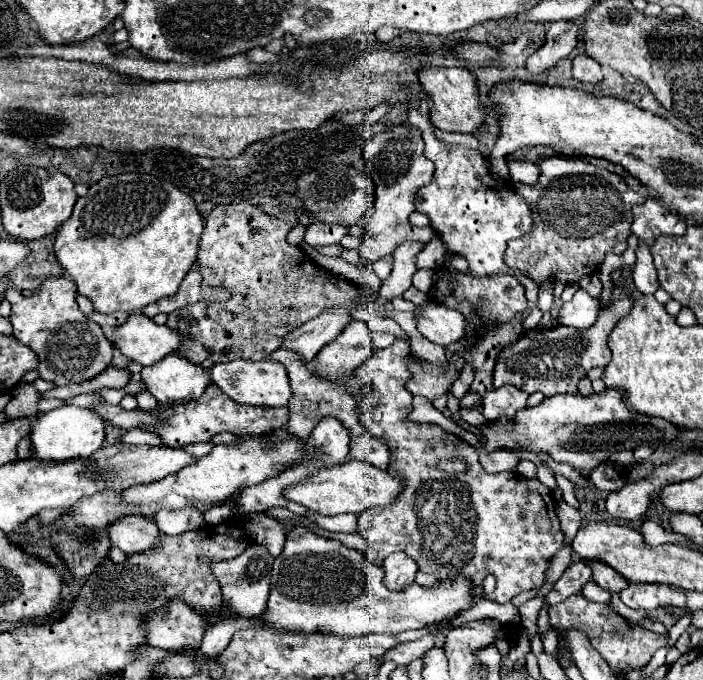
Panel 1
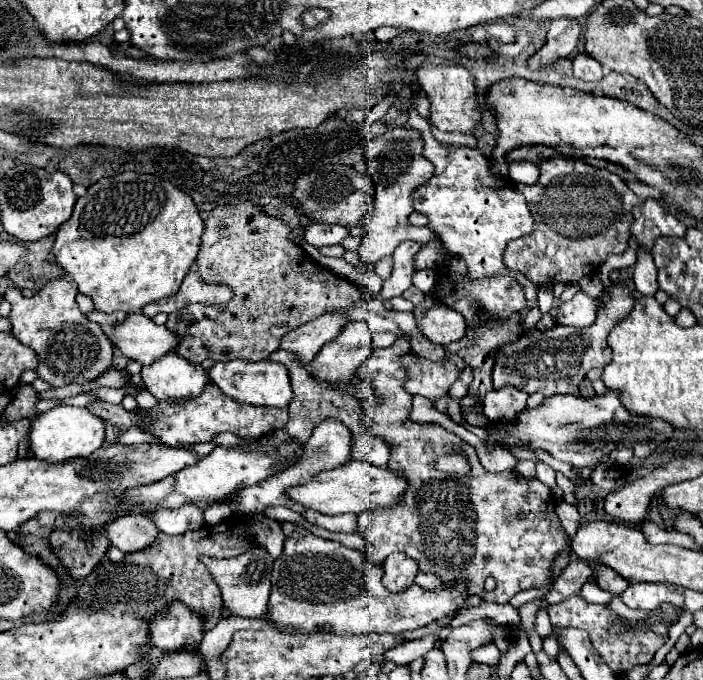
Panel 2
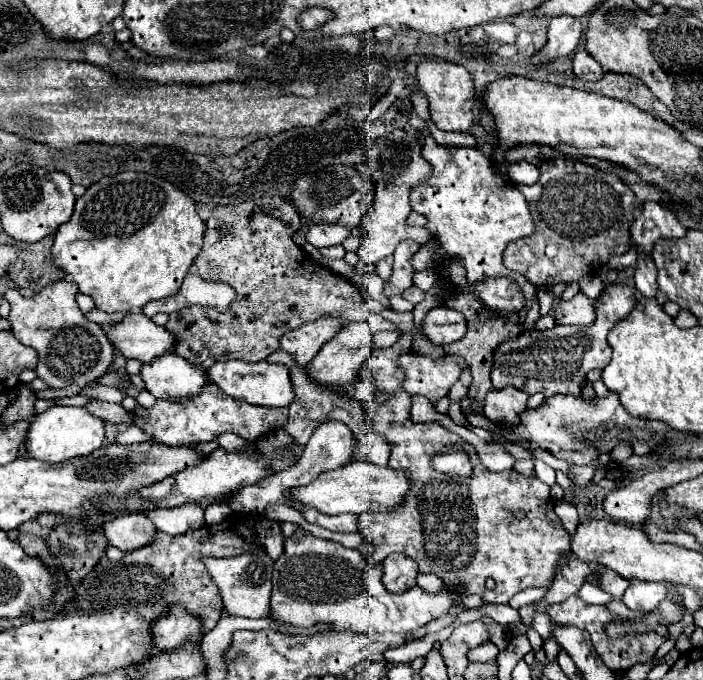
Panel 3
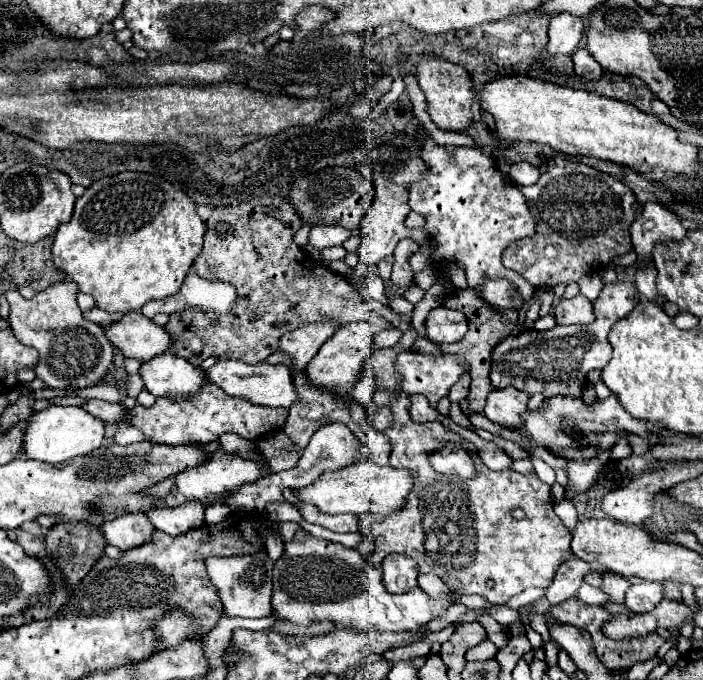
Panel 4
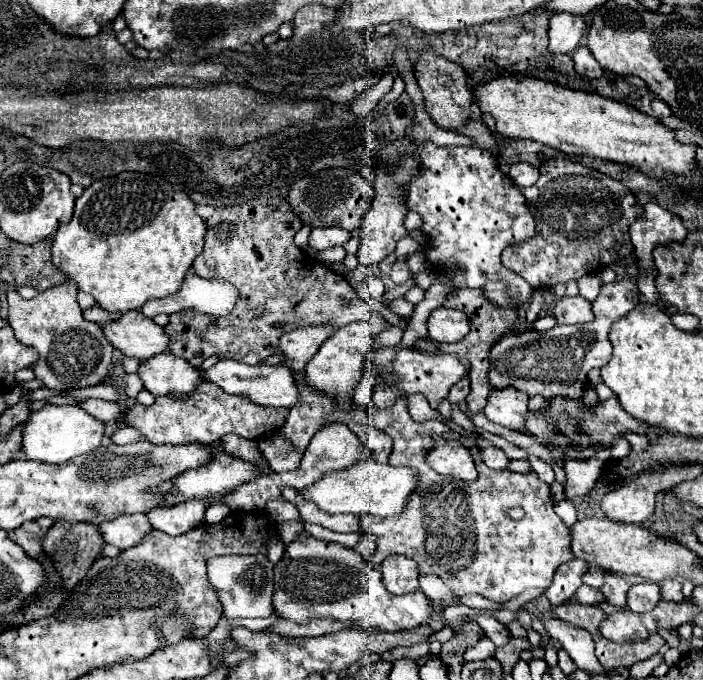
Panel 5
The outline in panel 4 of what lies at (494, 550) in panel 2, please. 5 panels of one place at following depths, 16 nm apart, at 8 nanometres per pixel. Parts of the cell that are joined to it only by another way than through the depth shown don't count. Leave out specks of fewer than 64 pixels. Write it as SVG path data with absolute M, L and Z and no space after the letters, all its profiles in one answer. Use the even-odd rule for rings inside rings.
M436 278L434 286L426 292L424 300L420 304L416 304L414 312L412 312L412 330L404 332L402 338L398 340L398 344L394 344L392 348L382 348L382 350L374 350L374 354L368 358L368 364L364 366L364 374L370 374L376 382L376 388L396 391L396 396L392 400L392 404L388 404L386 408L378 408L374 402L370 402L366 406L366 416L368 422L372 424L374 430L378 430L380 434L388 436L392 442L392 454L390 454L390 466L394 468L408 468L412 470L412 478L414 478L414 486L412 492L408 494L408 504L404 504L404 508L400 512L396 512L396 516L376 516L372 512L366 512L364 516L360 516L360 532L368 538L374 540L374 554L370 556L370 562L374 566L380 566L382 560L388 554L406 554L412 560L416 560L418 568L422 574L436 574L438 578L444 580L444 584L452 590L462 594L480 594L482 598L494 602L494 604L506 604L512 596L516 596L518 592L526 590L526 588L548 588L552 584L552 578L556 574L556 568L562 564L562 560L570 560L572 558L572 550L570 550L570 532L564 528L562 520L554 514L554 502L550 496L550 486L540 482L536 474L524 476L518 474L514 470L502 470L502 472L492 472L488 470L482 462L480 456L474 448L474 444L460 440L458 444L470 454L474 468L476 468L476 476L472 480L462 480L462 478L454 478L454 476L444 476L440 472L436 472L428 458L430 454L436 452L436 436L442 434L446 428L440 422L424 422L418 424L410 418L408 407L404 406L406 402L405 392L400 390L399 383L402 376L394 368L396 364L396 356L400 352L404 352L404 348L412 348L412 342L416 338L416 334L424 334L424 318L428 316L428 312L432 308L438 308L444 304L444 292L448 292L448 284L440 278ZM522 508L526 512L526 516L522 520L516 520L510 516L510 510ZM494 580L494 588L488 588L486 582Z

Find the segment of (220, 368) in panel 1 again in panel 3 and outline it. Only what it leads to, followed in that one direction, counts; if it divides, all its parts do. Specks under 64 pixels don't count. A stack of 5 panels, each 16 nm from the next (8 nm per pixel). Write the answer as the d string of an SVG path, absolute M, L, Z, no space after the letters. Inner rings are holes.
M244 360L216 362L208 370L208 378L224 394L228 394L236 400L244 400L248 404L256 404L256 406L290 406L290 402L294 400L290 374L288 374L288 368L284 368L284 364L270 364L266 360L262 360L258 364L250 364L250 362L244 362Z

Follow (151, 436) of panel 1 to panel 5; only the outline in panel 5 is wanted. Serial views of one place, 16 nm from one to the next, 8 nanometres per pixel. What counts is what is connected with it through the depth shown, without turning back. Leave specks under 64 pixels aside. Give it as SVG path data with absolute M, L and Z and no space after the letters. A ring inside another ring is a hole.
M120 426L120 430L114 432L112 436L112 442L114 444L130 444L130 442L140 442L144 436L136 430L136 428L130 428L130 426Z

